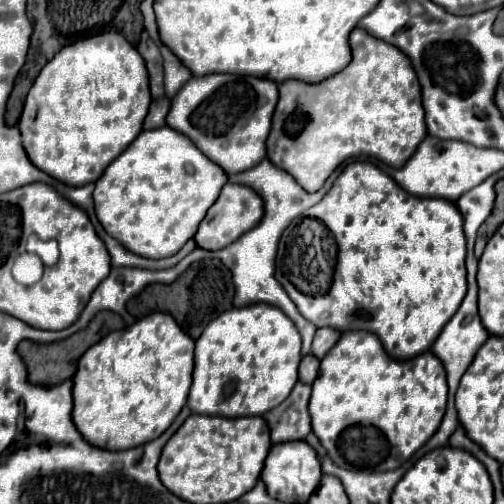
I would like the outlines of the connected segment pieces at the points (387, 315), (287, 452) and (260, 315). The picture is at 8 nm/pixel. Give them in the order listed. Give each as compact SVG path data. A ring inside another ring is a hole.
M356 161L356 163L346 165L346 169L338 175L332 189L326 193L326 197L318 205L310 207L306 213L296 217L288 225L288 229L282 233L280 245L278 245L278 255L276 255L276 279L280 281L280 285L288 293L288 297L296 303L302 317L306 317L316 327L332 327L332 329L338 329L338 331L368 331L368 333L374 333L382 341L382 345L384 345L384 349L390 357L394 357L396 361L406 361L410 357L422 355L424 351L428 351L432 347L438 333L450 321L450 317L456 313L456 309L460 307L460 303L466 295L466 267L464 267L466 237L464 237L462 225L464 225L462 215L458 213L458 209L452 201L442 201L442 199L436 199L436 197L432 197L432 199L410 197L404 189L400 189L376 165L372 165L368 161L364 161L364 163Z
M288 441L272 445L262 469L262 481L266 485L268 495L284 503L306 503L318 487L320 477L320 461L316 457L316 451L306 441Z
M256 303L224 311L206 325L196 341L194 381L188 407L198 415L220 415L230 419L264 415L290 395L298 381L300 359L300 335L294 323L274 305ZM230 381L236 381L236 391L224 397L224 387Z

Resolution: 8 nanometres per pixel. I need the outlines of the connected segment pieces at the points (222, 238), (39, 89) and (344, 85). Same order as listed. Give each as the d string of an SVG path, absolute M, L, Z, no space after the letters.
M226 183L220 191L220 197L216 199L216 203L208 209L206 217L202 219L198 233L194 235L194 241L200 249L206 251L218 251L226 245L230 245L232 241L236 241L242 233L254 229L254 225L258 225L258 221L262 219L264 213L264 205L262 199L248 189L246 185L236 185L236 183Z
M106 31L72 45L60 49L52 61L48 61L32 89L28 91L22 117L18 121L18 129L22 133L22 147L32 159L32 163L48 173L50 177L72 185L82 187L94 183L100 173L138 137L142 131L142 123L150 105L150 87L148 87L148 71L144 59L138 51L126 41L124 35L116 31Z
M354 29L348 37L352 61L336 75L328 77L322 83L310 85L302 81L284 81L280 83L280 99L272 115L272 127L268 135L268 159L278 169L294 177L294 181L308 193L318 191L332 171L346 159L368 155L390 167L402 167L426 137L424 107L420 97L420 85L410 59L400 53L394 45L386 45L380 39L370 37L362 29Z

